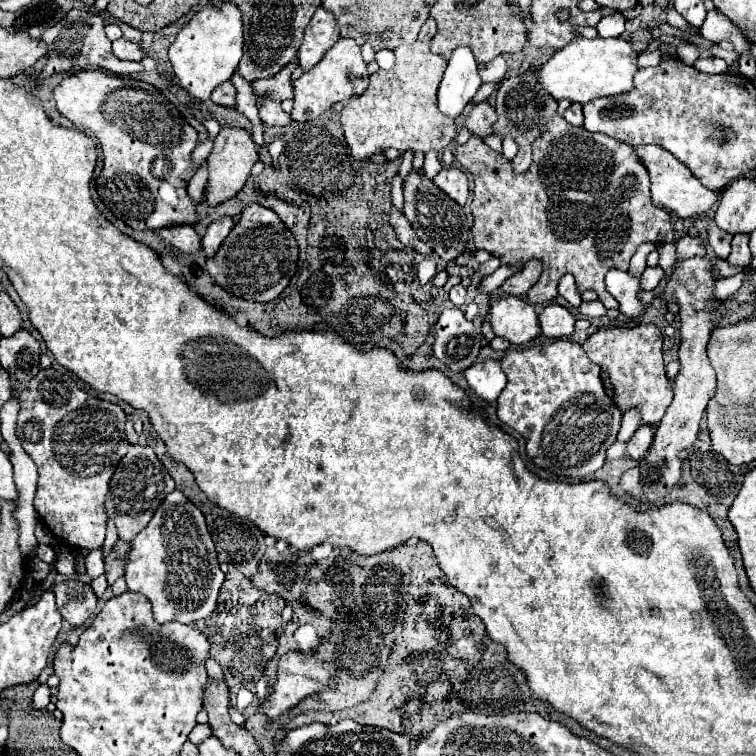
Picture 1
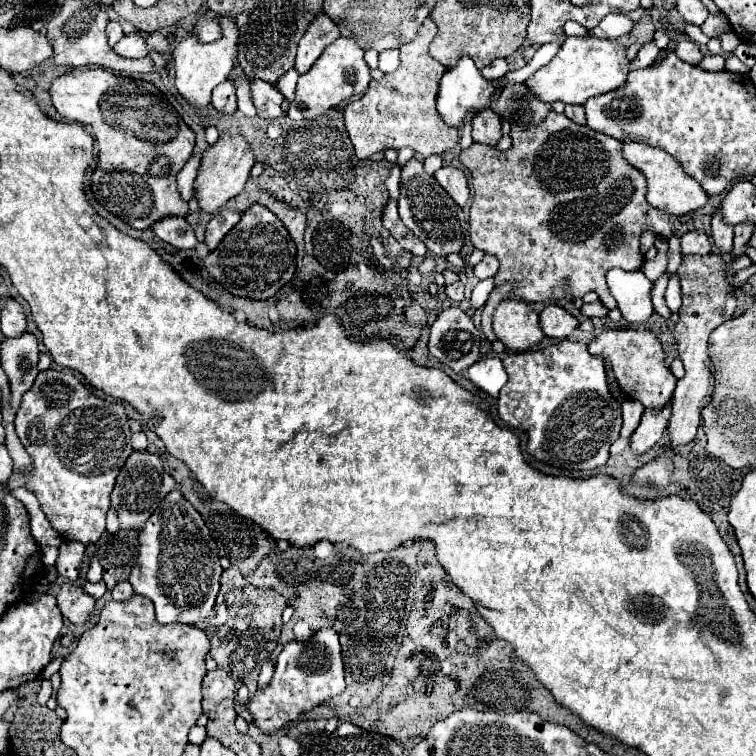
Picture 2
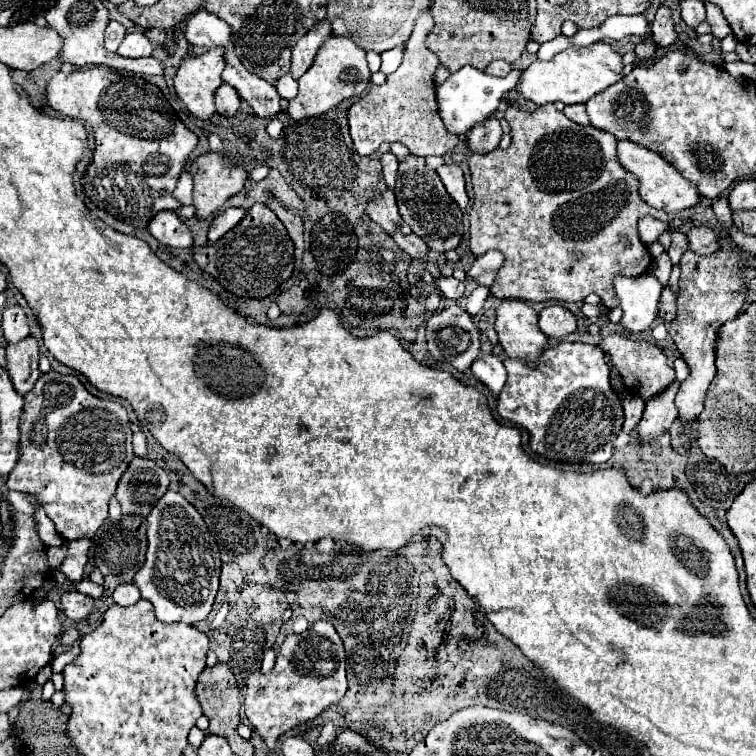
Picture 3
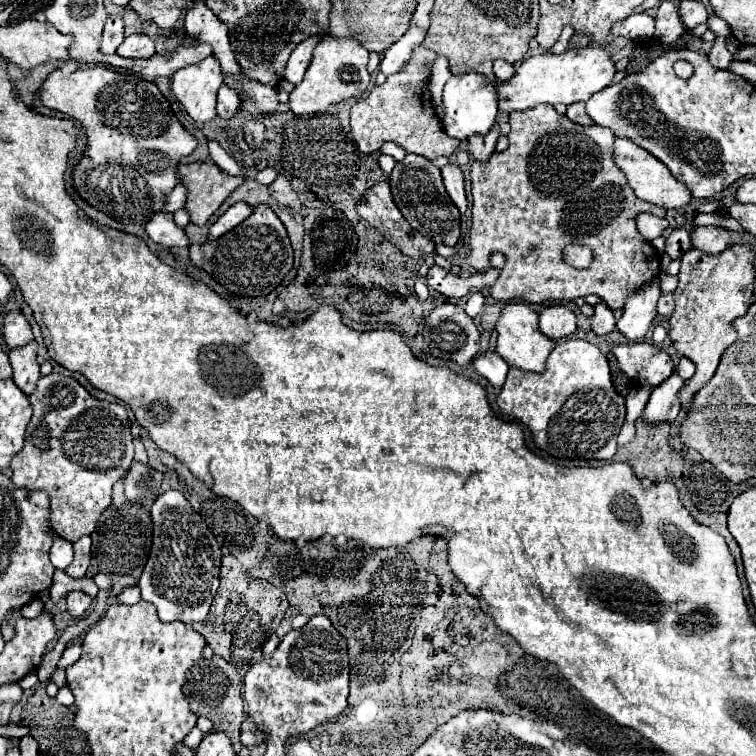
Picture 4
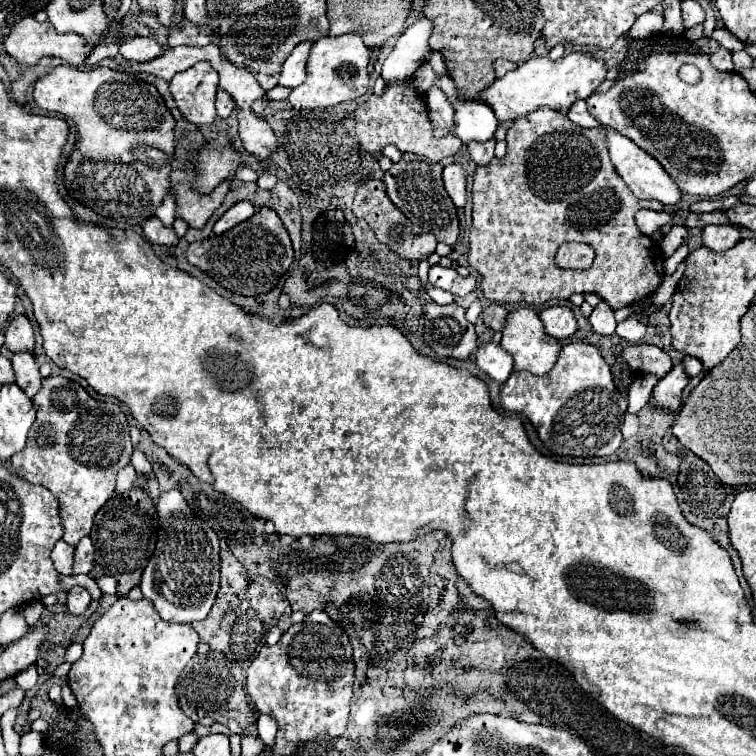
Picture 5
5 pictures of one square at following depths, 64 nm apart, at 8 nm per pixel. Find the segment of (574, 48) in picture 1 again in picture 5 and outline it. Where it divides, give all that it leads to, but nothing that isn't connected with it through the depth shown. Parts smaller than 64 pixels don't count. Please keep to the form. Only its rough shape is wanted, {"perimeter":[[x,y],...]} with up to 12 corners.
{"perimeter":[[588,52],[532,56],[476,98],[512,122],[586,100],[606,80]]}

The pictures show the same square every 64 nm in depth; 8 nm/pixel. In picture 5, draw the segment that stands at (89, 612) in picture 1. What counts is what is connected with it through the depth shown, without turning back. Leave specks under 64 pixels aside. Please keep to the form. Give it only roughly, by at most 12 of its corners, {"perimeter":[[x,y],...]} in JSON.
{"perimeter":[[84,588],[68,592],[66,606],[72,614],[84,614],[90,594]]}

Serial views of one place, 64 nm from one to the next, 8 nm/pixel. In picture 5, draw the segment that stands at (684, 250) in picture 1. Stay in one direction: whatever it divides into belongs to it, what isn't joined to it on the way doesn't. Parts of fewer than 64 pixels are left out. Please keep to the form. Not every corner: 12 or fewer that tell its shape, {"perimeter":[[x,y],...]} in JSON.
{"perimeter":[[706,226],[702,246],[726,252],[740,240],[738,226]]}

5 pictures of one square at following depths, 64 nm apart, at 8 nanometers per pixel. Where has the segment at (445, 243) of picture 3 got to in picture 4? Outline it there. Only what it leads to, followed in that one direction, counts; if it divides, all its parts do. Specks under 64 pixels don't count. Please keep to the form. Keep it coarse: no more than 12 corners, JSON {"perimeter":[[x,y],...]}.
{"perimeter":[[406,154],[390,176],[402,216],[436,246],[456,246],[460,210],[440,170]]}

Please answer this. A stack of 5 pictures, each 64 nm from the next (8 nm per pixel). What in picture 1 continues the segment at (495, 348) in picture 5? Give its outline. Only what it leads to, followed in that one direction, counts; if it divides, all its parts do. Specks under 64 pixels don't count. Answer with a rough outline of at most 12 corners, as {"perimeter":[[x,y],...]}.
{"perimeter":[[476,362],[464,372],[472,392],[494,404],[506,386],[500,362]]}

